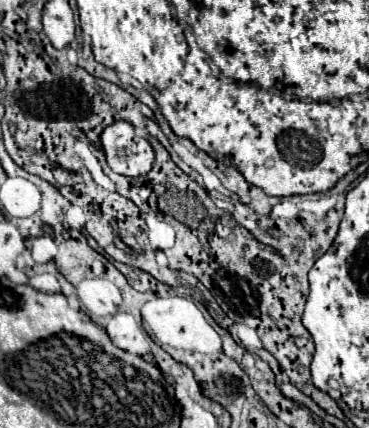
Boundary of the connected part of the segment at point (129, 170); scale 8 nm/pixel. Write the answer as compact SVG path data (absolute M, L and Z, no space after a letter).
M114 122L102 136L108 166L122 176L144 176L154 164L154 150L128 122Z

